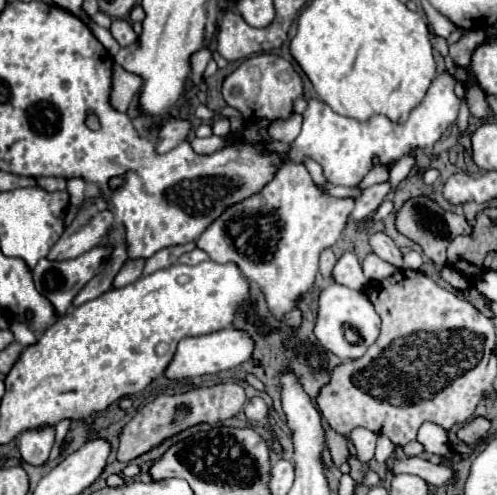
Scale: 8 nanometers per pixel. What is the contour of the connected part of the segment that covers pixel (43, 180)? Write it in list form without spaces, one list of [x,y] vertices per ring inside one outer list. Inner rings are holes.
[[[40,177],[36,179],[37,185],[49,192],[66,190],[66,180],[58,177]]]

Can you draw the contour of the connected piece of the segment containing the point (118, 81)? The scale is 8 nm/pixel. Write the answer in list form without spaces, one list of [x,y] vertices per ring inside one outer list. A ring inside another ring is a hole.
[[[114,66],[112,74],[112,106],[120,112],[128,112],[132,98],[142,86],[142,78],[138,74],[126,72],[122,66]]]

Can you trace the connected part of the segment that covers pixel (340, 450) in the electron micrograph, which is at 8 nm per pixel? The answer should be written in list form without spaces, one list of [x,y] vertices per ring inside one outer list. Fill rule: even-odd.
[[[326,430],[326,444],[328,444],[328,450],[330,450],[332,460],[334,460],[336,466],[348,462],[352,450],[350,450],[350,444],[348,444],[346,436],[336,434],[334,430]]]

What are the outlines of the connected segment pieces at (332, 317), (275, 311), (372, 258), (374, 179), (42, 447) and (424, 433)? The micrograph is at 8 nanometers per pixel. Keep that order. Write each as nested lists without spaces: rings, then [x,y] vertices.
[[[328,284],[318,300],[318,322],[316,322],[316,338],[320,344],[336,354],[340,360],[362,358],[368,346],[376,342],[380,334],[380,316],[376,314],[368,294],[346,288],[342,284]]]
[[[284,164],[260,194],[230,206],[212,222],[198,238],[198,248],[214,262],[238,264],[242,274],[260,286],[270,314],[296,332],[302,324],[298,298],[314,286],[320,252],[340,238],[352,206],[352,198],[338,200],[320,192],[304,164]]]
[[[374,252],[364,258],[362,268],[364,268],[364,276],[366,276],[368,280],[384,280],[384,278],[392,276],[392,274],[398,270],[396,266],[392,266],[392,264],[384,262],[382,258],[378,258]]]
[[[374,162],[374,168],[368,172],[368,176],[362,180],[360,188],[368,188],[372,184],[380,184],[380,182],[386,182],[386,168],[380,166],[378,162]]]
[[[38,426],[32,430],[24,430],[18,436],[20,454],[32,466],[44,464],[48,460],[52,446],[54,446],[54,428],[52,426]]]
[[[424,424],[422,428],[420,428],[420,432],[418,432],[418,440],[426,446],[426,450],[428,452],[432,452],[432,454],[440,454],[440,456],[444,456],[444,454],[448,454],[450,452],[450,444],[448,444],[448,436],[444,438],[440,438],[434,430],[432,430],[432,424]]]

